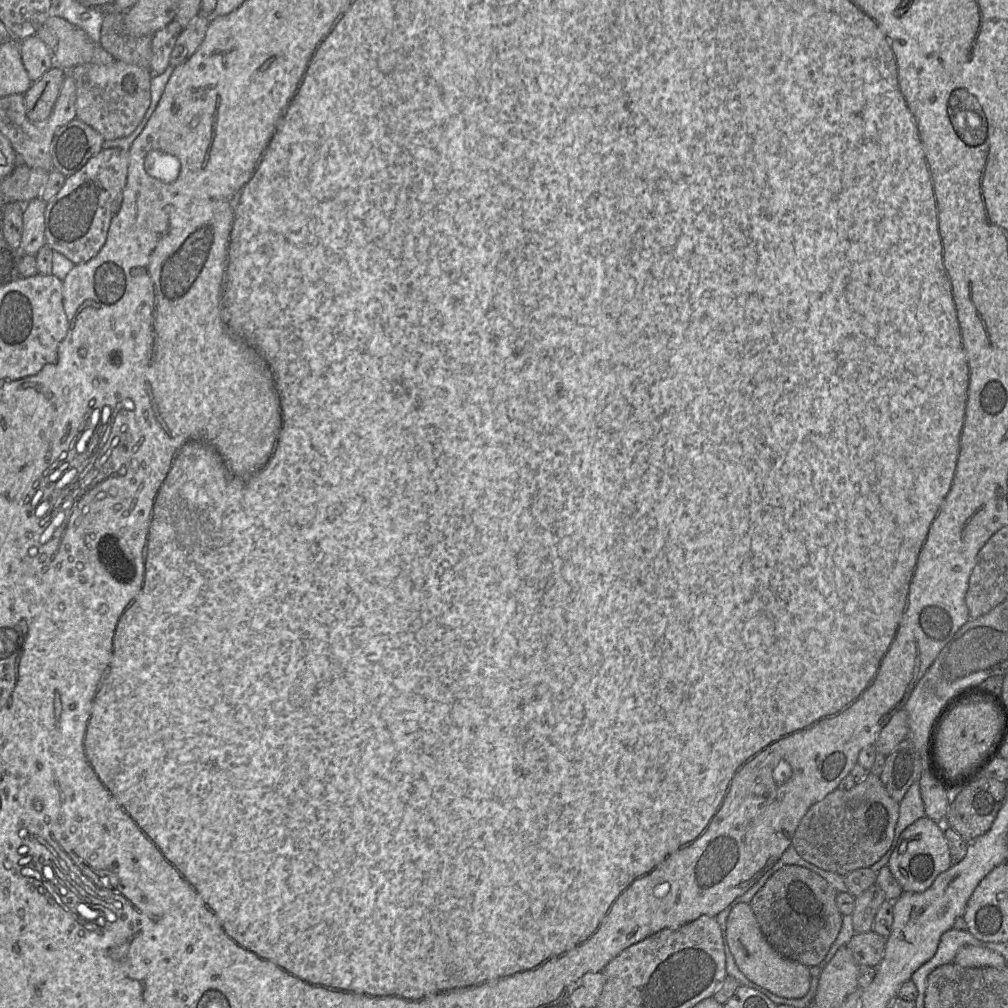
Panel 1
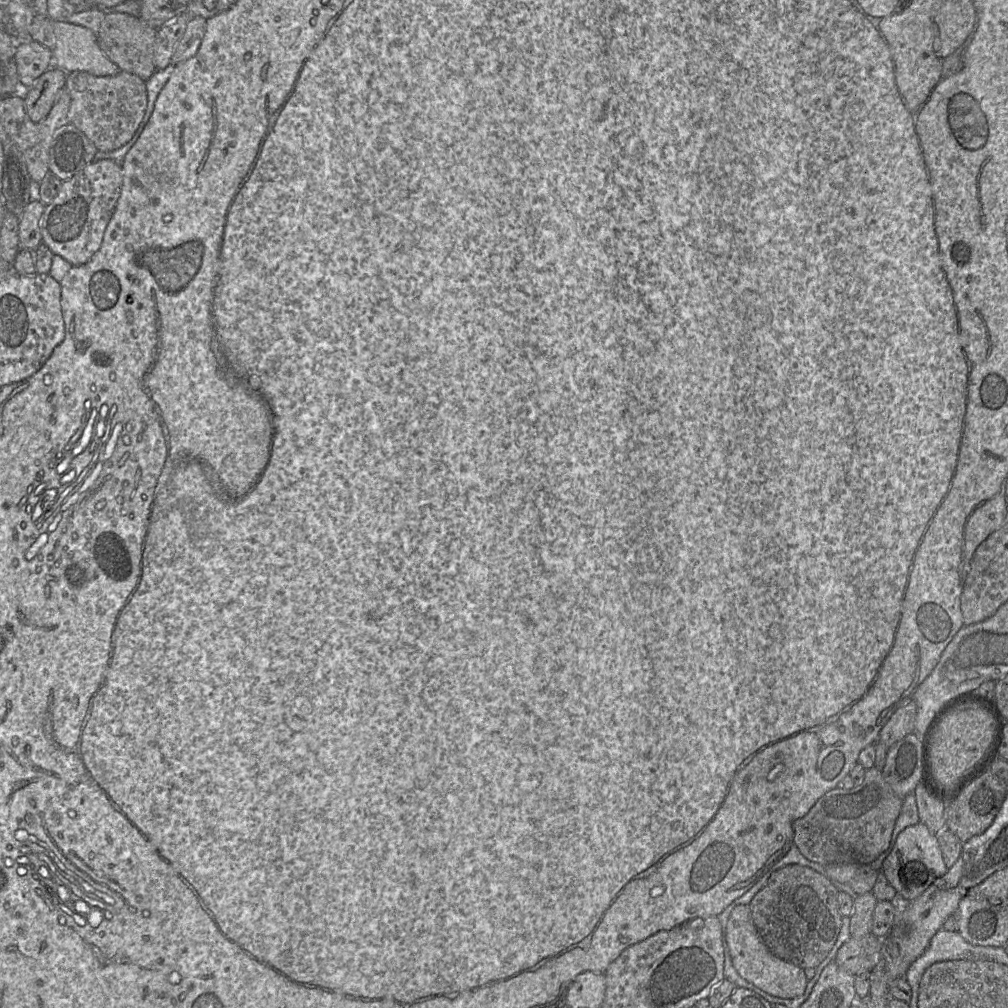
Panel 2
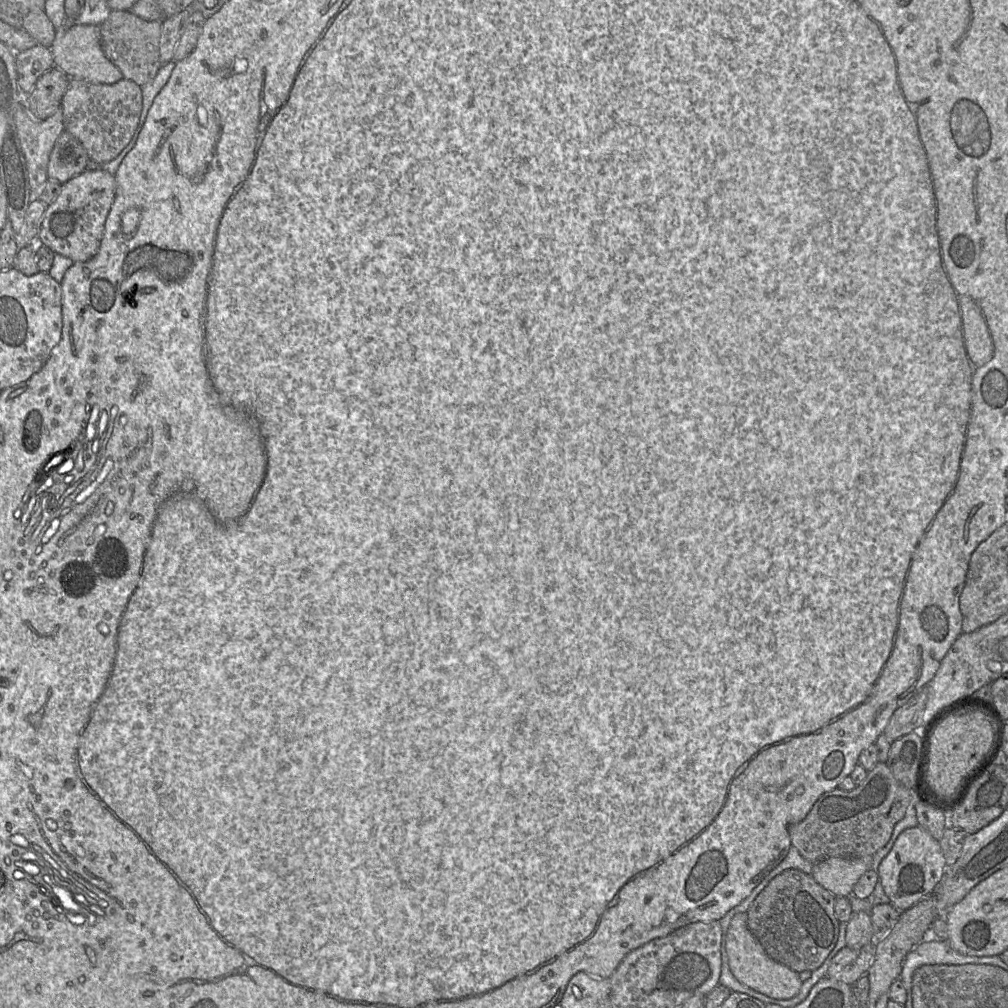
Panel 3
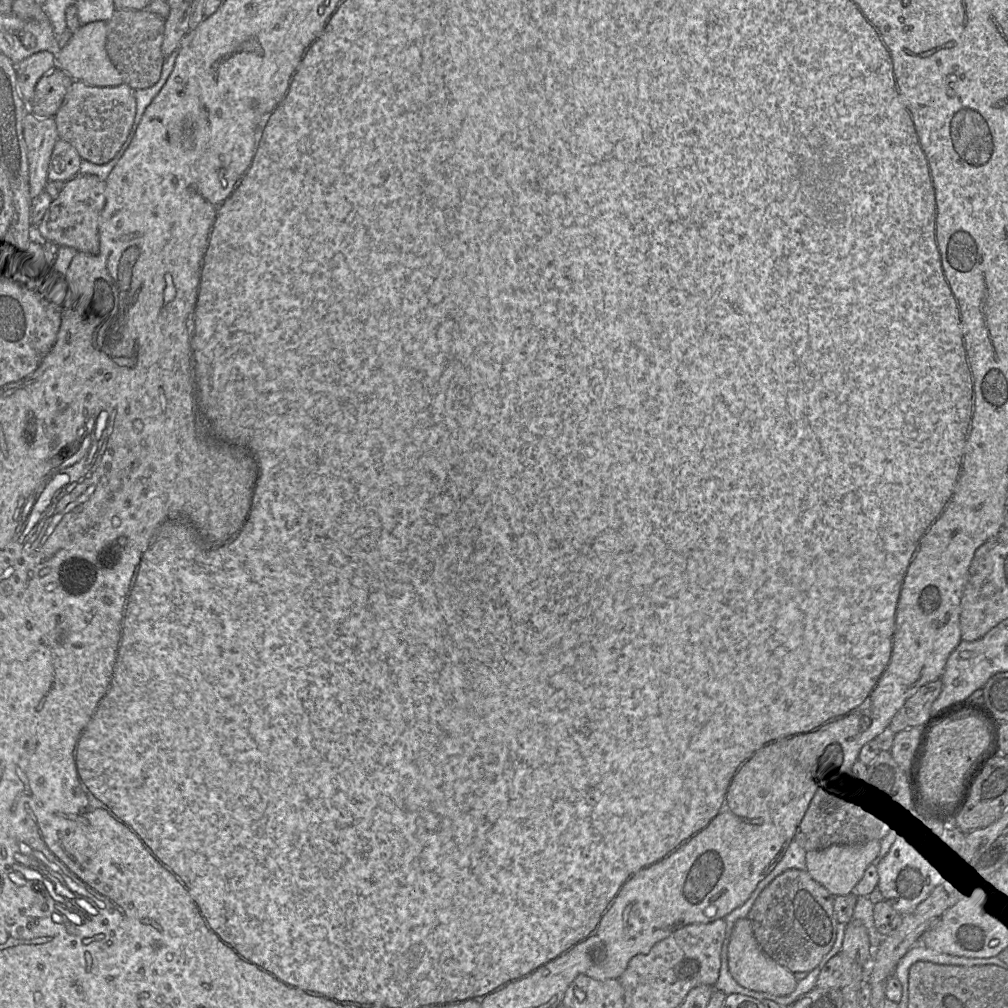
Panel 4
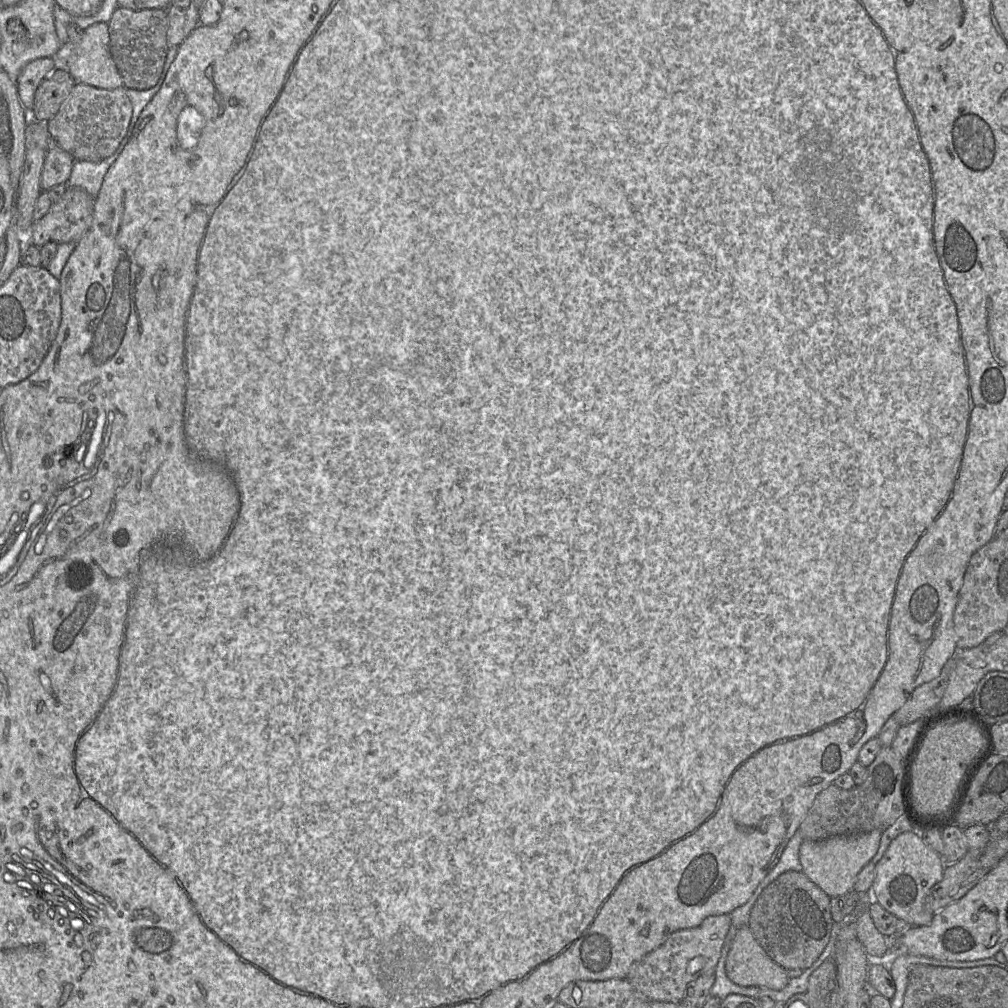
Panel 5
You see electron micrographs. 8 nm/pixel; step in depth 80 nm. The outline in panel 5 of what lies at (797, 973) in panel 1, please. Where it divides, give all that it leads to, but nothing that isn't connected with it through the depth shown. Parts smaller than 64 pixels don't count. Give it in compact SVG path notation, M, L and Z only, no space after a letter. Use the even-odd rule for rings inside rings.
M748 925L736 932L726 958L725 971L733 983L742 987L781 990L790 979L787 970L766 954Z

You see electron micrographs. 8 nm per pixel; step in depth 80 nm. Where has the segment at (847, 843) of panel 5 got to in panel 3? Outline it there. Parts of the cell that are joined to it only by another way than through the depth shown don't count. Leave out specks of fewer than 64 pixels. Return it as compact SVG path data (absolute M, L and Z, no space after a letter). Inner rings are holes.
M873 856L831 857L814 863L812 877L836 897L846 897L859 878L871 868Z

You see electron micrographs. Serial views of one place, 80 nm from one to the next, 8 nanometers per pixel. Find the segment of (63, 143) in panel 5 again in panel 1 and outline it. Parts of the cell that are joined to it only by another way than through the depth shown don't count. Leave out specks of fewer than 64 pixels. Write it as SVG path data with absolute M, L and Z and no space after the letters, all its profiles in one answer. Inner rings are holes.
M114 60L108 65L82 64L67 70L76 83L76 118L100 133L105 140L130 135L143 119L151 101L150 69Z

